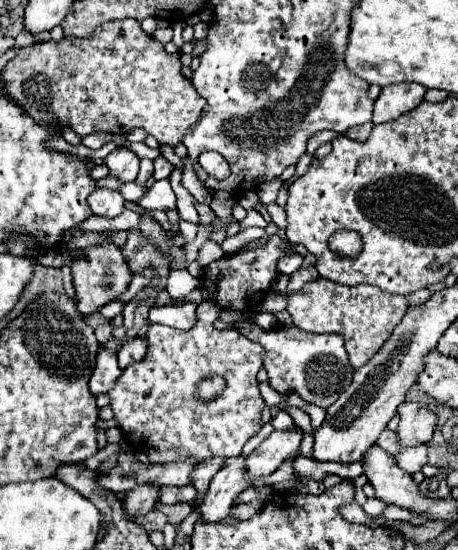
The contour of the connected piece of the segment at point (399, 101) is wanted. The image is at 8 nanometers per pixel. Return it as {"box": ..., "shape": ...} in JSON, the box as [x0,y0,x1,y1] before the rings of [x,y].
{"box":[373,83,425,123],"shape":[[[401,83],[401,85],[389,85],[381,91],[379,99],[375,101],[375,113],[373,113],[373,123],[387,123],[397,119],[399,115],[415,109],[423,97],[425,97],[425,87],[417,83]]]}

